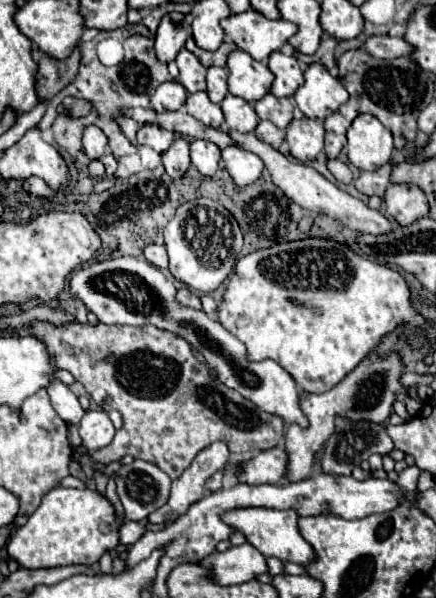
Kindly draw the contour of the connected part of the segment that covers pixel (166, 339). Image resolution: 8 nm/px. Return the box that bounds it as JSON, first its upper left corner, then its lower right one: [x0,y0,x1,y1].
[17,322,285,480]

